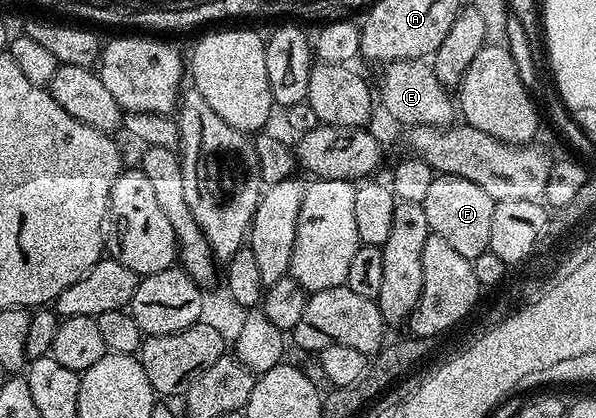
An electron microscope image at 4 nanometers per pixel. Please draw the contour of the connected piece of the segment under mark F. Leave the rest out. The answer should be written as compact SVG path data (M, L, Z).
M439 173L425 192L422 204L431 234L445 240L454 251L461 253L461 257L474 261L481 257L481 253L491 250L496 202L485 189L481 189L481 185L473 185L473 181L465 181L465 177Z

